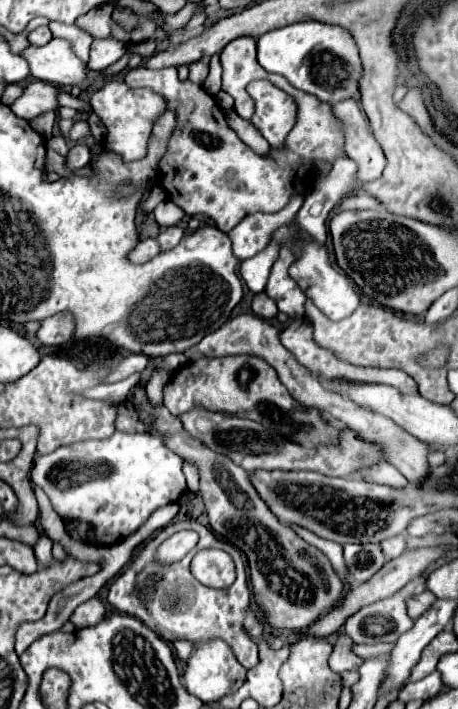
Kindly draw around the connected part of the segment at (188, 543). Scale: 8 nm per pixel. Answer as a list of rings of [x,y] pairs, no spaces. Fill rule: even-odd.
[[[179,531],[161,543],[161,565],[171,565],[181,561],[195,545],[197,545],[195,531]]]

